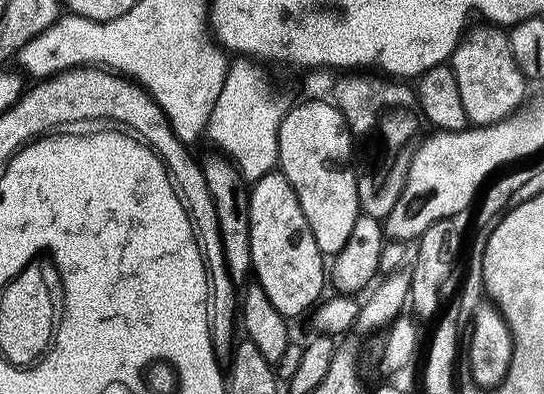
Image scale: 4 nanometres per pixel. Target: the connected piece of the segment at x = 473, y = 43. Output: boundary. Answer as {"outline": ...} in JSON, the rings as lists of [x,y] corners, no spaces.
{"outline":[[[489,23],[475,24],[458,44],[452,58],[452,68],[471,126],[495,125],[514,116],[527,104],[528,80],[516,63],[510,34],[505,28]]]}

